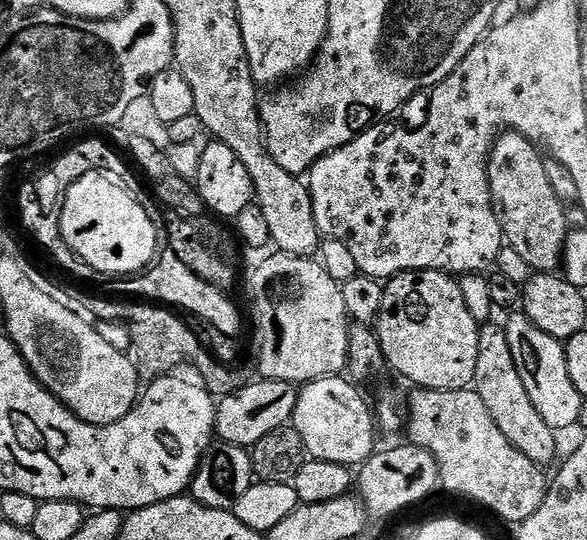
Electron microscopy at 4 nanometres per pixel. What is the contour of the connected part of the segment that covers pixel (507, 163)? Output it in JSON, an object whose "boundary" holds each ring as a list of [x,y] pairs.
{"boundary":[[[512,131],[502,132],[497,140],[493,142],[493,149],[489,152],[489,194],[493,200],[493,210],[497,216],[497,224],[500,232],[503,234],[504,240],[507,242],[508,248],[519,251],[520,257],[528,263],[530,270],[539,273],[553,273],[554,270],[556,270],[556,265],[558,268],[558,266],[562,264],[565,251],[565,238],[568,237],[571,232],[571,224],[569,225],[568,219],[565,218],[566,206],[555,195],[555,190],[553,190],[550,181],[547,179],[547,171],[543,167],[542,156],[542,150],[538,148],[534,142],[530,141],[528,137],[525,137],[521,133],[514,133]]]}

